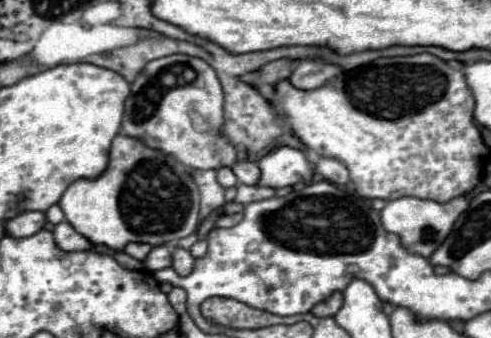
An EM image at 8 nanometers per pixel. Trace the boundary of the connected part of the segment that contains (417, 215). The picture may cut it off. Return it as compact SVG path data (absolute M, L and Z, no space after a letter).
M463 195L455 197L447 203L437 203L437 201L429 201L429 199L417 199L417 197L399 197L393 201L387 201L387 205L381 211L381 223L383 223L385 231L399 235L401 245L407 251L429 259L435 253L435 249L447 239L447 235L453 229L453 223L467 209L467 205L469 205L469 201Z

